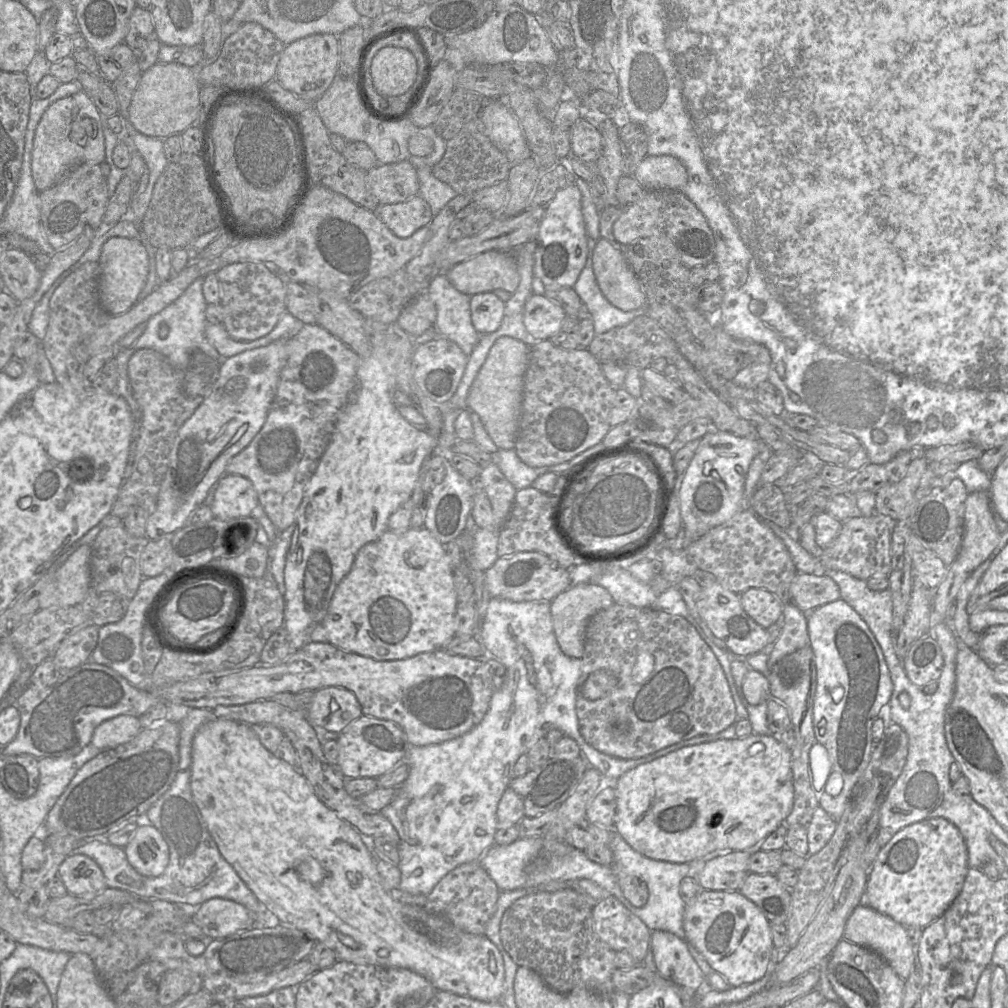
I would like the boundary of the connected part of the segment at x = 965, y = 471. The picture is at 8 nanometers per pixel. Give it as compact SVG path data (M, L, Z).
M969 460L961 463L955 470L950 471L942 477L934 479L934 486L945 487L955 478L963 481L969 493L976 491L988 491L991 486L992 474L983 471L978 460Z

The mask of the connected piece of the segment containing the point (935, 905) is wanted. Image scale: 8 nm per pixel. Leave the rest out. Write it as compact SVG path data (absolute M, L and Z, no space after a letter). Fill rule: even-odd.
M930 818L899 830L880 849L869 872L863 903L904 927L923 929L951 906L968 872L968 854L958 828L944 818Z

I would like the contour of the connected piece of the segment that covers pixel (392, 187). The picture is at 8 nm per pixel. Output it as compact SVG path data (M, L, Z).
M409 161L378 164L366 174L371 192L380 205L404 202L418 194L417 171Z

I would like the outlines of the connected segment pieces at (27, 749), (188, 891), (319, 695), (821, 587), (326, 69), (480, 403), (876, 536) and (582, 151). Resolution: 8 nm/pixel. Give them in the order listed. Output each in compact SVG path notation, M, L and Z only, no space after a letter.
M86 662L69 670L61 670L60 677L52 686L36 686L30 683L18 697L15 705L20 713L19 730L16 737L2 748L2 754L30 754L37 759L74 756L91 743L94 730L102 722L119 715L142 716L161 701L163 700L154 696L149 689L133 686L106 665Z
M190 707L179 720L179 770L169 789L146 812L149 824L161 832L169 848L169 863L160 876L140 875L129 863L124 849L104 839L84 841L78 848L72 850L70 855L86 855L92 858L101 868L109 888L125 890L143 898L181 902L193 906L200 906L212 898L228 899L247 908L254 915L255 925L261 925L264 922L264 909L267 908L221 855L191 792L190 767L193 739L198 729L215 717L207 708Z
M328 686L315 691L306 711L313 726L340 733L362 715L355 694L343 687Z
M797 573L790 585L791 601L804 613L838 600L837 584L827 576Z
M313 34L286 44L278 61L275 79L295 95L316 101L330 87L339 68L339 41L334 34Z
M510 336L499 337L475 377L467 397L467 409L476 412L499 449L514 449L522 414L524 377L530 346Z
M875 513L871 516L859 515L841 522L839 535L822 549L819 557L821 565L865 581L875 575L888 576L891 569L891 535L895 521Z
M580 117L569 131L570 153L583 162L595 163L603 147L603 138L599 128Z

